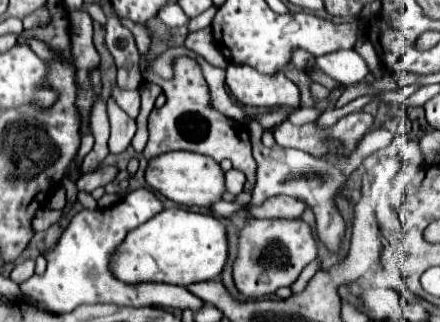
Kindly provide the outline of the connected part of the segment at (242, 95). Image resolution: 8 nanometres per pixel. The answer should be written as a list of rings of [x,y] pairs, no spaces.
[[[230,64],[226,68],[226,86],[232,96],[248,106],[260,108],[296,108],[300,106],[300,92],[284,74],[260,74],[246,64]]]

